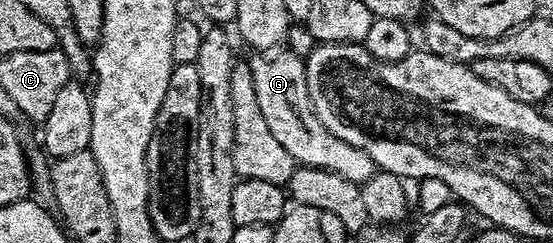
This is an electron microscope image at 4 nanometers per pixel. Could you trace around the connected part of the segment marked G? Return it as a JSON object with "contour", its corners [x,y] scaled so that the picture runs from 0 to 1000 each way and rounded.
{"contour":[[[523,214],[501,222],[459,230],[459,243],[450,243],[448,255],[456,329],[463,346],[463,428],[470,428],[470,461],[477,461],[485,527],[492,527],[492,560],[499,560],[506,593],[514,593],[514,613],[532,646],[539,683],[608,708],[608,724],[622,724],[622,741],[637,741],[649,757],[664,749],[680,712],[676,663],[669,654],[665,626],[637,609],[637,593],[593,543],[593,527],[579,510],[571,461],[561,440],[552,251]]]}

